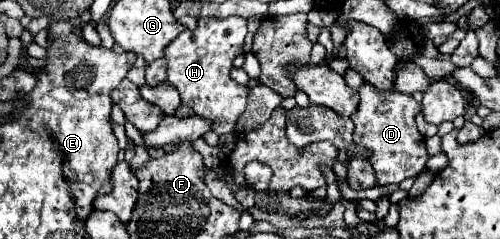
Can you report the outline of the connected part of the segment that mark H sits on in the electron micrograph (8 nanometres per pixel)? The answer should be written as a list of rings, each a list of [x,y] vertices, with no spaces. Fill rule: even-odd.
[[[225,17],[225,19],[199,19],[199,27],[195,31],[185,29],[175,41],[167,45],[165,59],[167,59],[167,81],[175,85],[181,95],[181,105],[191,107],[195,115],[211,121],[211,131],[217,135],[225,135],[227,131],[235,131],[239,115],[243,115],[247,105],[247,95],[251,91],[249,85],[239,85],[231,79],[233,59],[243,53],[243,41],[247,35],[247,21],[243,17]]]

